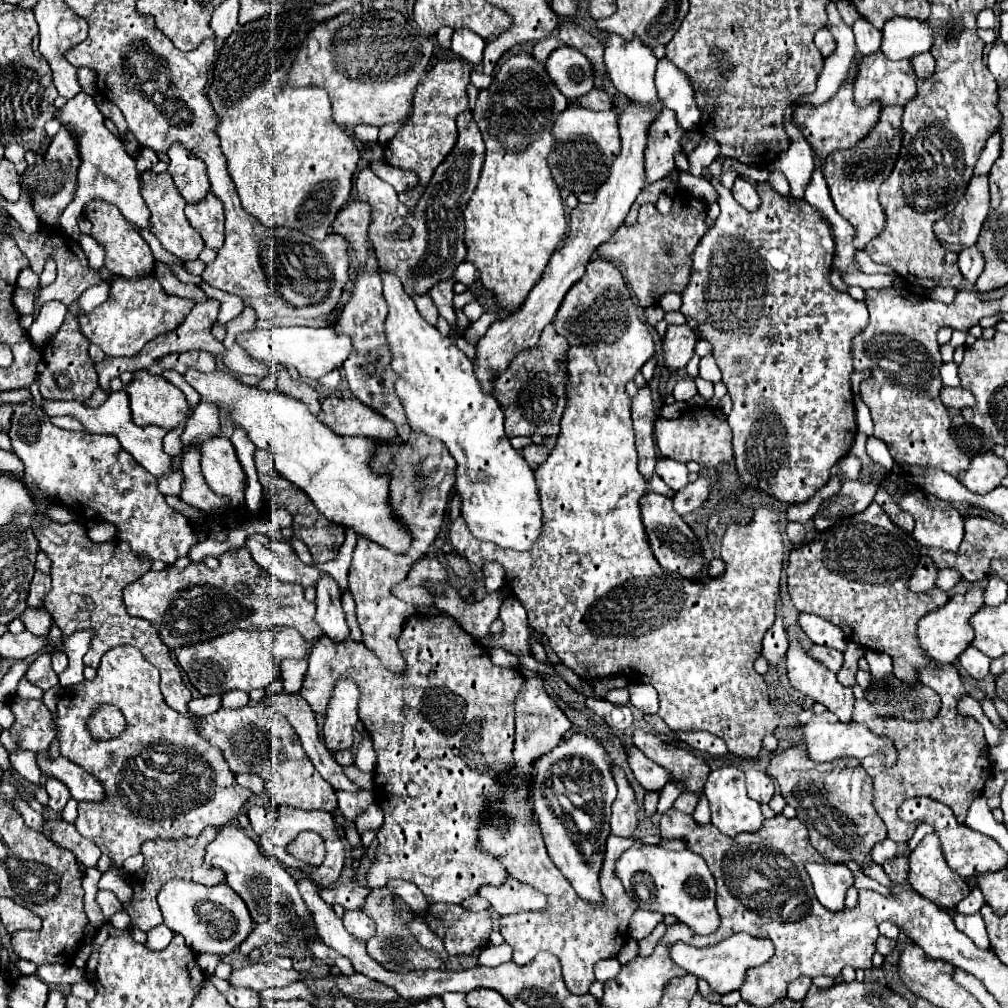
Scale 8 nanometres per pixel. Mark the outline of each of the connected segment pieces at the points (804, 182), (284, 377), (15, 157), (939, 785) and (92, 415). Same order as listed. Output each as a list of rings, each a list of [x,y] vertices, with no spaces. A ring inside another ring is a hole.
[[[788,108],[784,114],[784,130],[786,136],[790,140],[790,146],[786,152],[782,152],[778,156],[778,162],[774,162],[772,166],[780,172],[784,172],[784,176],[790,182],[790,196],[800,200],[804,198],[804,190],[812,178],[814,172],[814,158],[812,158],[812,150],[810,144],[806,142],[806,138],[802,136],[802,132],[796,128],[796,124],[792,122],[792,112],[794,108]]]
[[[278,370],[278,382],[276,382],[276,386],[278,386],[276,388],[278,392],[304,402],[308,406],[308,410],[314,416],[318,416],[318,412],[320,412],[318,394],[316,394],[316,390],[308,382],[304,382],[304,380],[292,380],[286,370]]]
[[[8,142],[8,144],[6,144],[6,158],[8,158],[10,162],[14,162],[18,174],[22,174],[22,172],[26,170],[26,166],[28,166],[26,160],[24,160],[24,148],[22,148],[18,142]]]
[[[924,666],[916,670],[916,676],[922,684],[936,688],[942,698],[942,710],[934,720],[884,720],[874,718],[874,708],[866,700],[856,700],[854,706],[854,722],[864,724],[876,736],[888,738],[898,752],[892,768],[882,766],[884,760],[880,756],[868,756],[862,760],[862,768],[874,778],[874,808],[888,828],[888,838],[896,844],[906,844],[916,830],[916,826],[906,826],[906,822],[902,822],[896,814],[898,806],[906,798],[926,796],[938,800],[952,808],[958,822],[964,822],[970,804],[982,796],[984,784],[992,776],[992,762],[988,756],[988,744],[984,740],[982,726],[972,716],[958,712],[958,700],[966,694],[966,690],[956,666]]]
[[[124,390],[112,392],[100,408],[86,408],[82,402],[44,402],[44,412],[48,416],[68,414],[68,416],[78,418],[92,434],[112,434],[112,436],[116,436],[120,440],[122,448],[126,448],[134,456],[134,460],[140,466],[144,466],[156,478],[172,472],[172,456],[168,456],[162,450],[164,428],[160,428],[160,426],[136,426],[130,418],[130,406],[128,406],[128,398],[126,398]]]

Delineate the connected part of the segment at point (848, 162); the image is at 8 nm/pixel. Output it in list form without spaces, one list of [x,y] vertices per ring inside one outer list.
[[[884,108],[880,112],[878,124],[870,130],[870,134],[854,146],[854,150],[844,150],[842,154],[834,154],[834,158],[826,158],[822,172],[830,190],[830,198],[840,216],[844,216],[856,230],[854,248],[864,250],[864,246],[882,232],[886,222],[884,210],[878,206],[878,188],[890,176],[894,162],[898,158],[902,128],[900,128],[902,108]]]

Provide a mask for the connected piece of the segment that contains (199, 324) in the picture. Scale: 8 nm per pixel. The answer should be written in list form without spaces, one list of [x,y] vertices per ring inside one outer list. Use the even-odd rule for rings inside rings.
[[[206,300],[206,302],[198,302],[190,314],[182,320],[182,324],[172,330],[170,334],[164,334],[164,336],[158,336],[154,338],[154,342],[148,342],[144,346],[144,350],[140,354],[136,354],[133,357],[119,357],[119,358],[104,358],[102,362],[96,364],[96,374],[98,374],[98,386],[110,394],[110,380],[116,378],[118,374],[122,372],[136,372],[138,370],[148,370],[148,366],[152,366],[154,362],[158,362],[162,356],[166,354],[172,354],[172,352],[190,352],[190,350],[204,350],[204,352],[210,352],[214,356],[222,356],[224,354],[224,346],[222,342],[218,342],[212,334],[210,334],[210,326],[216,322],[216,316],[218,316],[218,308],[220,304],[216,300]]]

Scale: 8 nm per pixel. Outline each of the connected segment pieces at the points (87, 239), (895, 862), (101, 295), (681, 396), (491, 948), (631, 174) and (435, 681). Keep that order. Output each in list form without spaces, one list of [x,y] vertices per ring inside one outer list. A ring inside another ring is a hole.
[[[82,234],[80,236],[80,246],[84,250],[84,254],[88,256],[88,262],[90,262],[90,268],[102,268],[102,262],[104,262],[104,248],[88,234]]]
[[[894,856],[882,864],[884,872],[890,876],[894,884],[904,884],[908,874],[908,858],[906,856]]]
[[[112,276],[112,278],[108,278],[106,282],[100,282],[100,284],[92,286],[90,290],[86,290],[86,292],[80,296],[80,300],[78,300],[82,312],[88,312],[88,310],[94,310],[96,306],[100,306],[100,302],[108,298],[108,288],[110,288],[110,284],[112,284],[116,278],[118,278],[118,276]]]
[[[692,378],[680,380],[680,382],[676,384],[676,388],[674,388],[672,394],[674,394],[674,398],[676,398],[678,402],[688,402],[690,398],[696,396],[696,384],[694,384],[694,380],[692,380]]]
[[[488,944],[484,946],[484,950],[480,950],[480,956],[478,956],[480,966],[498,966],[506,960],[512,960],[512,950],[506,944],[500,944],[500,946]]]
[[[624,102],[620,106],[618,122],[620,122],[622,150],[612,164],[610,178],[606,180],[606,184],[600,186],[600,192],[596,194],[594,204],[578,204],[570,212],[568,242],[564,242],[564,246],[552,254],[540,282],[532,288],[532,292],[528,294],[522,308],[504,320],[496,320],[476,344],[474,370],[476,370],[478,382],[482,382],[484,392],[492,394],[492,378],[496,374],[500,374],[518,352],[528,350],[538,344],[538,338],[540,338],[544,326],[552,322],[552,318],[558,312],[558,306],[562,304],[562,298],[566,296],[570,286],[584,276],[584,270],[586,270],[586,264],[590,262],[592,252],[602,242],[606,242],[616,232],[616,228],[624,222],[638,192],[646,186],[646,182],[644,182],[646,134],[648,134],[650,122],[660,114],[660,110],[662,110],[662,106],[658,106],[658,102],[654,106],[650,106],[650,110],[642,110],[642,106],[634,106],[634,102]]]
[[[414,614],[410,616],[404,626],[402,626],[402,632],[398,636],[398,646],[400,646],[400,652],[402,656],[406,658],[406,670],[402,674],[390,674],[380,662],[378,658],[374,658],[374,652],[370,652],[364,644],[358,644],[354,640],[346,640],[342,644],[336,644],[336,642],[330,642],[330,638],[322,636],[320,640],[314,642],[310,654],[308,654],[308,672],[306,672],[306,678],[304,678],[304,684],[302,684],[302,698],[306,698],[306,702],[312,706],[314,712],[318,714],[326,714],[326,708],[328,708],[328,702],[334,694],[334,686],[336,686],[336,680],[340,678],[348,678],[352,682],[358,684],[360,688],[360,702],[358,702],[358,716],[360,720],[364,722],[368,734],[372,736],[372,742],[374,742],[374,750],[378,754],[378,764],[376,764],[376,770],[374,770],[374,802],[382,808],[384,812],[384,824],[382,828],[378,830],[378,848],[376,848],[376,856],[374,856],[374,862],[368,870],[368,886],[366,888],[352,888],[352,884],[346,884],[346,886],[330,886],[330,888],[320,888],[320,898],[334,906],[334,904],[340,904],[344,910],[358,910],[364,906],[364,900],[366,896],[376,890],[376,888],[384,888],[388,884],[390,878],[400,878],[400,880],[408,880],[412,884],[416,884],[428,904],[460,904],[464,898],[470,898],[478,892],[478,886],[482,884],[502,884],[504,878],[506,878],[506,868],[496,862],[494,856],[478,850],[478,844],[476,844],[476,822],[480,822],[480,818],[484,818],[484,812],[486,808],[494,806],[494,804],[488,804],[486,802],[486,792],[490,792],[492,796],[504,792],[500,782],[498,782],[498,776],[506,770],[514,770],[512,768],[512,746],[514,746],[514,702],[516,702],[516,696],[518,692],[522,690],[524,686],[524,674],[516,668],[500,668],[500,666],[494,666],[490,656],[488,656],[488,648],[482,646],[480,642],[476,642],[454,618],[450,618],[448,614],[436,614],[436,616],[422,616],[422,614]]]

